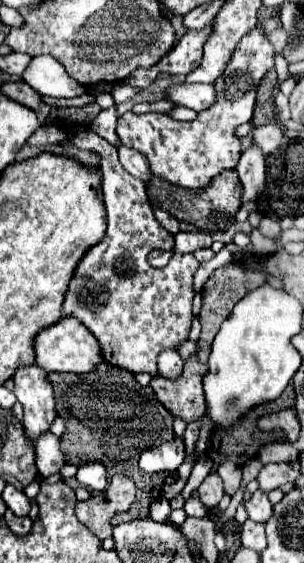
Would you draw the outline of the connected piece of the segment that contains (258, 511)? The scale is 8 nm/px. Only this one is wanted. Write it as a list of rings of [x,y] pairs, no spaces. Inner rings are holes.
[[[256,490],[250,498],[244,500],[248,518],[254,522],[266,522],[272,516],[272,504],[262,490]]]

